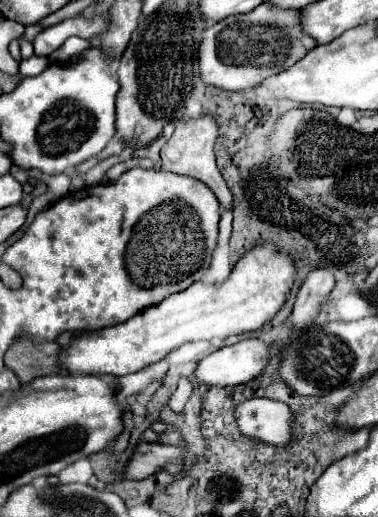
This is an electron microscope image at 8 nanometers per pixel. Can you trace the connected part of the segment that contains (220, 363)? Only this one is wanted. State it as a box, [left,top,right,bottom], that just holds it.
[197,340,271,386]

